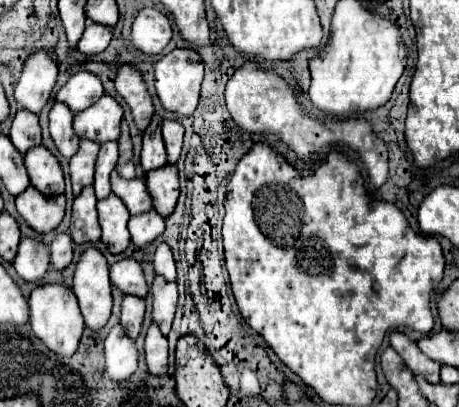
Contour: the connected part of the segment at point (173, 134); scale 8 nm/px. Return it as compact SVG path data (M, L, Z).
M166 120L162 126L162 136L166 142L166 152L168 152L168 162L176 162L182 150L182 138L184 138L184 126L176 120Z

